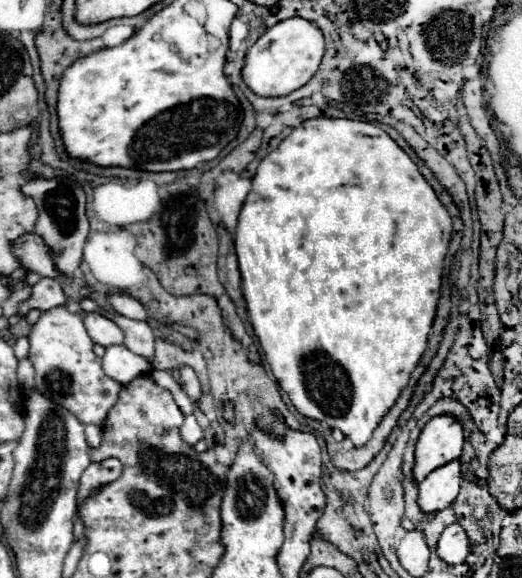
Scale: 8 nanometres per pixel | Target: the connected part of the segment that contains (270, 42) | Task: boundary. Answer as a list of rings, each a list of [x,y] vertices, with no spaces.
[[[301,17],[285,19],[267,29],[247,51],[241,77],[245,85],[259,97],[283,97],[303,87],[319,69],[325,53],[325,41],[321,29]]]

